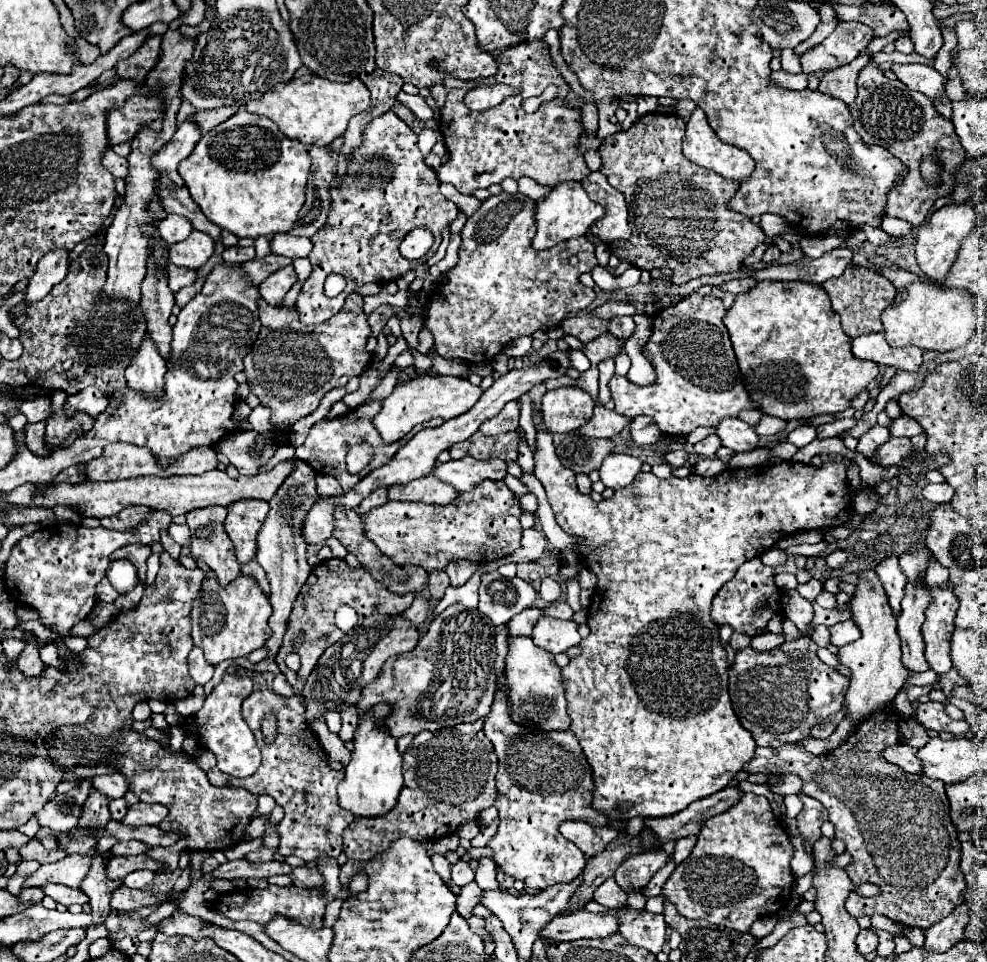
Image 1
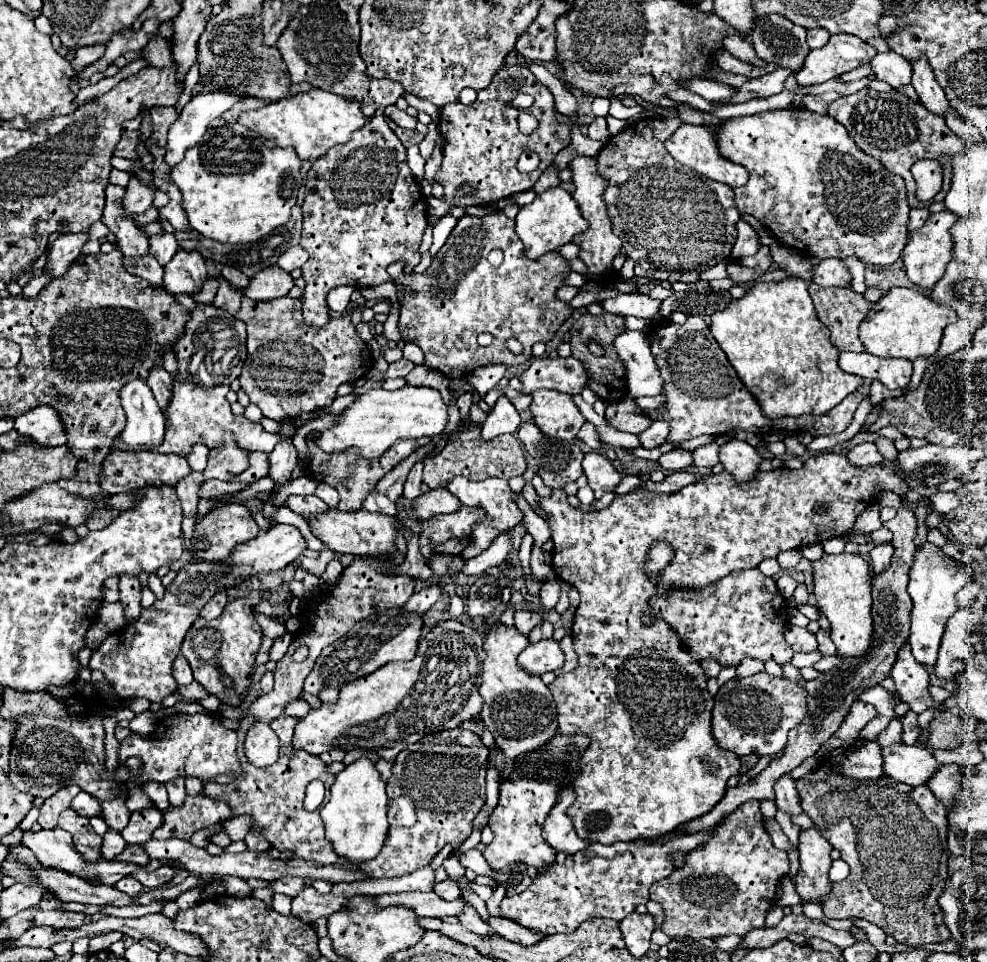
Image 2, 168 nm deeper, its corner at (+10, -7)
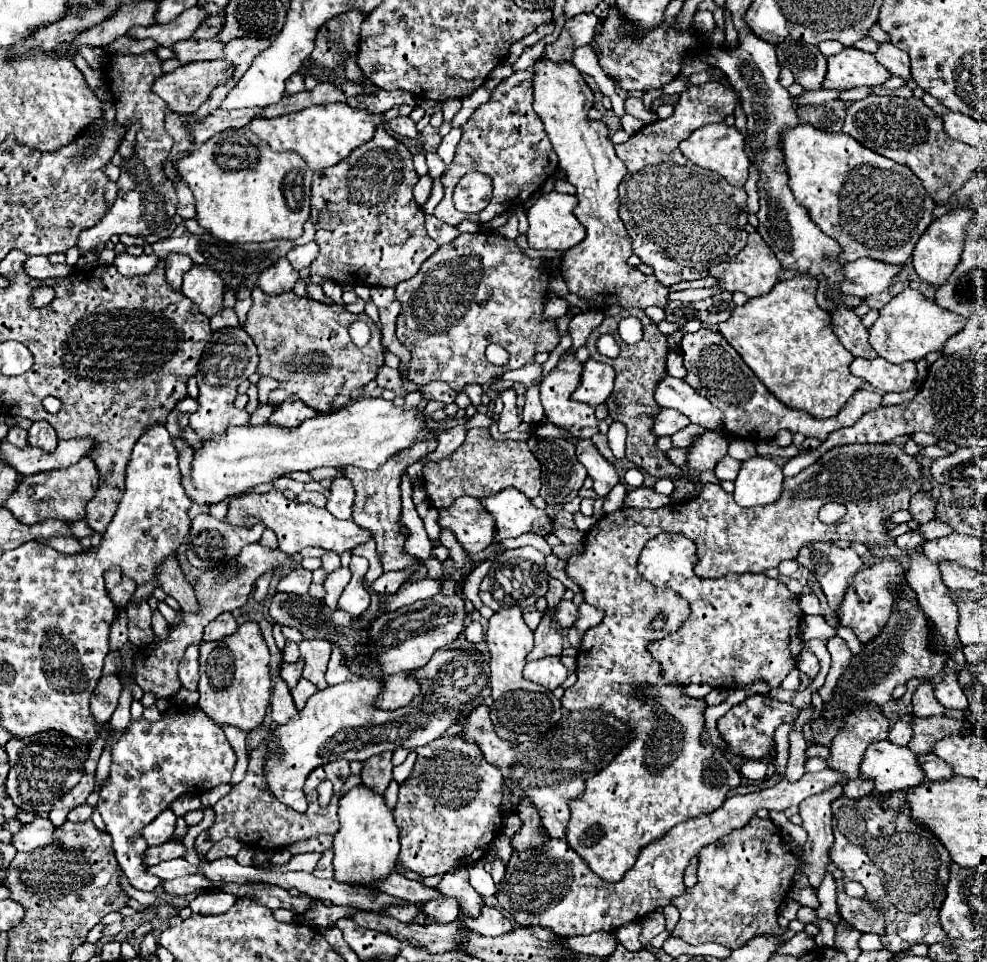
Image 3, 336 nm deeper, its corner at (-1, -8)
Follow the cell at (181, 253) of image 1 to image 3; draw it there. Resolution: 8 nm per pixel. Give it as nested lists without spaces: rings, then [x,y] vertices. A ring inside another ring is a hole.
[[[194,264],[188,274],[184,274],[182,294],[190,298],[208,318],[224,310],[224,280],[206,266]]]

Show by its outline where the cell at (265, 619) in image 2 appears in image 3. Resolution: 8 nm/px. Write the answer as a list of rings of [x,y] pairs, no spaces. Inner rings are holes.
[[[286,642],[286,648],[284,648],[284,662],[294,664],[294,662],[298,662],[298,660],[302,660],[300,650],[298,650],[298,644],[296,644],[296,642]]]

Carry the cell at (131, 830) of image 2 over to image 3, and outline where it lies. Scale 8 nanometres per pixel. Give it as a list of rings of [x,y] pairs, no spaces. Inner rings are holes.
[[[164,810],[156,820],[152,820],[144,830],[142,836],[150,846],[160,846],[168,842],[176,828],[176,816],[172,810]]]

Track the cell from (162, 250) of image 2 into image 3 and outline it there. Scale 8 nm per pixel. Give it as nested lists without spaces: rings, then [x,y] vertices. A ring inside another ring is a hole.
[[[170,254],[166,258],[166,282],[172,290],[180,290],[182,276],[192,268],[192,260],[182,254]]]

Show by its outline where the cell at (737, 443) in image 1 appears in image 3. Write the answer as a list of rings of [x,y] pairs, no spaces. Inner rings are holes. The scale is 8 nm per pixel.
[[[766,456],[750,458],[742,462],[738,480],[734,482],[734,500],[744,508],[772,504],[782,494],[782,482],[782,468],[774,460]]]

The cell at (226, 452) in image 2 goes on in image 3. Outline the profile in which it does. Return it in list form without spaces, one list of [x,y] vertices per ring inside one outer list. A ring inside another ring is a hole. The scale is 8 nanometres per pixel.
[[[360,398],[332,414],[304,420],[296,428],[274,424],[230,426],[226,434],[212,436],[202,442],[200,450],[194,450],[190,474],[182,476],[182,486],[194,504],[218,504],[292,472],[312,472],[322,466],[358,466],[364,470],[376,470],[392,454],[412,446],[412,442],[434,438],[430,430],[424,430],[422,418],[422,412],[416,416],[414,408],[402,410],[382,398]]]

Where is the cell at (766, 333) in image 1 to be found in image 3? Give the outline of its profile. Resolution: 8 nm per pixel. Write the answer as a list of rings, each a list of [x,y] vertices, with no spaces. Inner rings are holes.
[[[796,274],[790,280],[780,280],[770,294],[750,298],[744,306],[736,306],[732,316],[718,324],[718,332],[728,340],[728,344],[742,356],[742,360],[752,368],[760,382],[786,406],[804,410],[814,418],[836,416],[848,398],[862,388],[864,380],[850,374],[848,366],[854,356],[840,344],[830,326],[830,314],[820,310],[816,304],[818,282],[812,276]]]

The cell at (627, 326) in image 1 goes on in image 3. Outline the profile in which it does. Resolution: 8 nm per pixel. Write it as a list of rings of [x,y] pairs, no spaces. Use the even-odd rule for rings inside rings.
[[[666,376],[658,384],[658,388],[654,392],[654,398],[662,408],[680,410],[684,416],[690,418],[692,424],[700,424],[708,430],[718,430],[720,428],[722,412],[716,406],[712,406],[706,398],[696,394],[696,390],[684,380]]]

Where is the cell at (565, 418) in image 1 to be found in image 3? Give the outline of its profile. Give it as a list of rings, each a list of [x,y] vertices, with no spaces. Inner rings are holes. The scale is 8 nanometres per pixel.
[[[568,350],[568,352],[562,354],[562,358],[560,358],[560,362],[556,366],[558,368],[554,368],[550,374],[546,374],[542,378],[542,382],[540,382],[540,400],[542,400],[542,406],[544,406],[546,418],[554,426],[568,430],[572,436],[592,438],[598,432],[598,422],[596,422],[596,416],[594,416],[594,408],[592,406],[584,406],[582,402],[574,402],[570,398],[572,392],[576,390],[576,386],[580,384],[578,374],[574,370],[570,370],[570,368],[582,368],[582,362],[576,360],[574,350]]]

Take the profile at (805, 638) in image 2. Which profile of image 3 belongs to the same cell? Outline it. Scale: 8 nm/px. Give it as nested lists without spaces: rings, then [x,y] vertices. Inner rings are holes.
[[[800,652],[798,654],[798,658],[796,658],[796,662],[798,662],[798,668],[810,678],[810,682],[816,678],[816,674],[820,672],[820,662],[818,662],[818,658],[814,656],[814,654],[810,654],[810,652]]]

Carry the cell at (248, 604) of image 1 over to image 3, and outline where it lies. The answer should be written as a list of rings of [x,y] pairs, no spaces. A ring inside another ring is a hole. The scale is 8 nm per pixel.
[[[256,622],[242,624],[224,642],[200,644],[200,700],[198,708],[218,726],[236,726],[250,732],[264,722],[270,704],[270,652]]]

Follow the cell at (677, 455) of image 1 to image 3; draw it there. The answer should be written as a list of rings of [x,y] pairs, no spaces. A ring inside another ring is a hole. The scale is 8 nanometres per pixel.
[[[706,432],[696,440],[694,446],[688,448],[690,458],[688,458],[688,468],[702,472],[702,470],[714,470],[718,460],[728,456],[728,440],[720,432]]]

